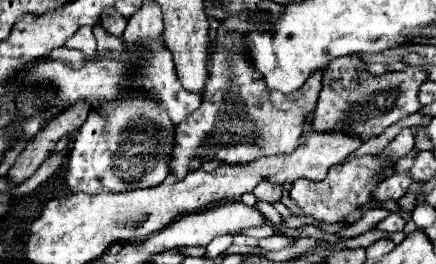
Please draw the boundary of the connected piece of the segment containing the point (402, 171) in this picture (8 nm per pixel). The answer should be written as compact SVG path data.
M414 148L410 154L402 156L398 162L396 162L396 170L394 174L388 178L388 180L382 180L382 184L376 188L376 200L388 200L388 198L394 198L394 200L400 200L408 186L412 184L412 174L410 174L410 168L414 166L414 160L418 156L418 148Z

